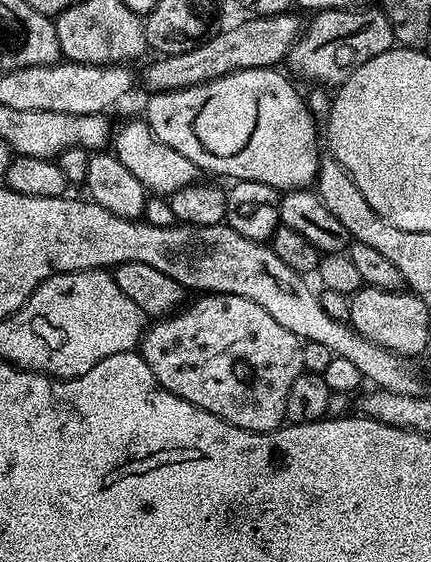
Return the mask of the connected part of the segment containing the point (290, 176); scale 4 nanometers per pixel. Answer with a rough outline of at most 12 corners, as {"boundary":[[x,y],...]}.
{"boundary":[[276,68],[151,95],[147,121],[201,171],[317,181],[306,98]]}

